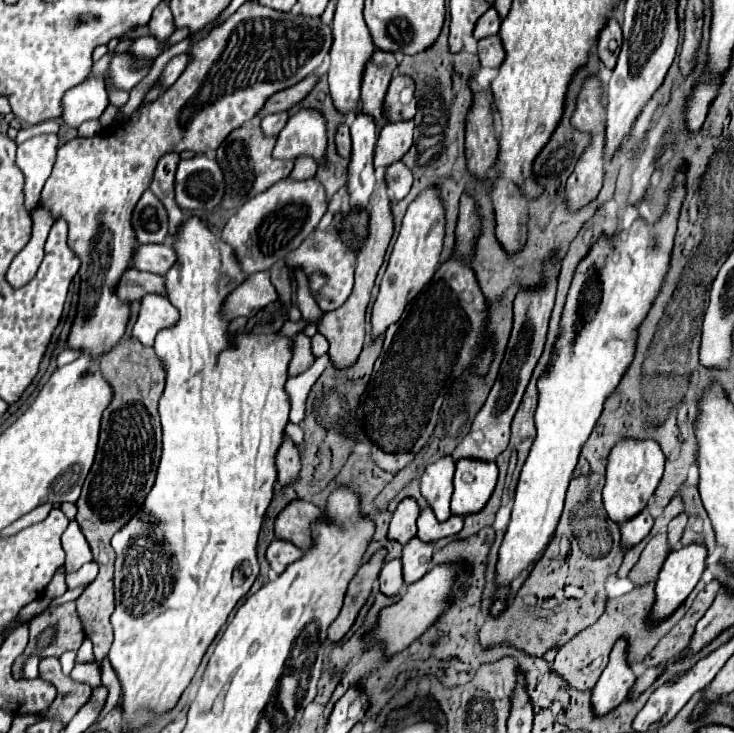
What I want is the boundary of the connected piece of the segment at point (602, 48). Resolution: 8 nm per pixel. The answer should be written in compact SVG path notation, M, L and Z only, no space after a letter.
M610 19L598 39L598 57L604 63L604 67L614 69L620 47L622 47L622 29L616 19Z

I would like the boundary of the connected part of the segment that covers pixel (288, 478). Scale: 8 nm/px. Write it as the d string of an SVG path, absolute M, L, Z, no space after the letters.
M284 437L284 443L282 443L282 447L278 449L278 455L276 455L276 465L278 465L280 485L292 485L298 479L302 465L300 465L298 447L292 443L290 437Z

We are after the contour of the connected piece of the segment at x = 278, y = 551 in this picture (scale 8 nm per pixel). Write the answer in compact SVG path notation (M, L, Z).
M272 541L272 545L268 547L268 563L274 569L274 573L284 573L284 567L288 567L288 563L294 563L296 559L300 559L300 555L304 555L302 549L298 549L296 545L288 543L288 541Z

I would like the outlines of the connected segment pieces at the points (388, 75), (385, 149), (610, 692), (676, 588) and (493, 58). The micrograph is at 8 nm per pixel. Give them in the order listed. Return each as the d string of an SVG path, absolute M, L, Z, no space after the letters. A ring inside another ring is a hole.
M376 49L372 59L368 61L366 71L364 71L364 79L362 79L362 111L368 113L374 119L378 131L386 125L382 109L384 109L384 97L386 97L386 91L388 91L394 69L396 69L394 55Z
M400 121L400 123L388 123L378 137L376 143L376 155L374 155L374 167L382 169L392 165L394 161L402 159L404 153L412 147L412 133L414 133L414 121Z
M618 641L610 653L610 663L592 689L592 709L596 717L604 717L608 711L614 711L624 699L630 687L634 685L636 675L626 663L626 645Z
M688 545L672 551L656 581L656 601L648 615L648 627L668 619L692 593L706 569L706 549Z
M498 35L484 37L478 41L478 57L482 67L500 67L500 59L504 61L504 47Z

